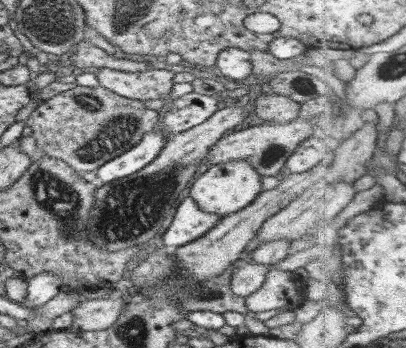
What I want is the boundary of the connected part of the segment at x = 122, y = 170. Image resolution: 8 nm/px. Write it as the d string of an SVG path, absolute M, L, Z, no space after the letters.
M158 128L145 133L141 141L129 151L122 153L119 157L114 157L111 161L106 161L97 168L96 182L99 185L109 184L121 177L137 173L159 155L166 140L167 137Z

